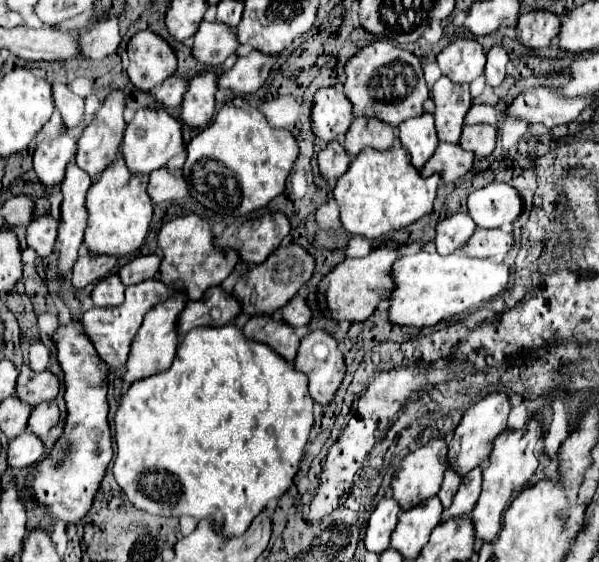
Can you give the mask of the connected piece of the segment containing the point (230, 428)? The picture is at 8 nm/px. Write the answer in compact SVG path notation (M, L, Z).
M234 323L192 329L178 345L172 367L132 383L114 417L118 445L114 477L128 501L150 515L212 517L226 537L242 535L268 501L292 485L314 423L306 375L268 347L248 343L240 331Z

